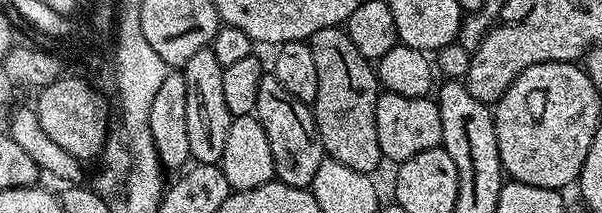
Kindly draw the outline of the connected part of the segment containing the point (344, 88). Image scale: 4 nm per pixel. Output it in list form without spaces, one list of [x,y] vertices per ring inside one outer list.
[[[343,26],[318,29],[318,33],[314,33],[307,40],[307,45],[314,53],[314,66],[318,73],[318,97],[310,106],[312,116],[316,118],[316,128],[324,146],[324,154],[334,161],[342,161],[342,165],[358,173],[372,175],[375,167],[382,163],[376,124],[376,101],[382,94],[377,68],[366,57],[362,57],[362,53],[358,53],[354,41],[350,41]]]

